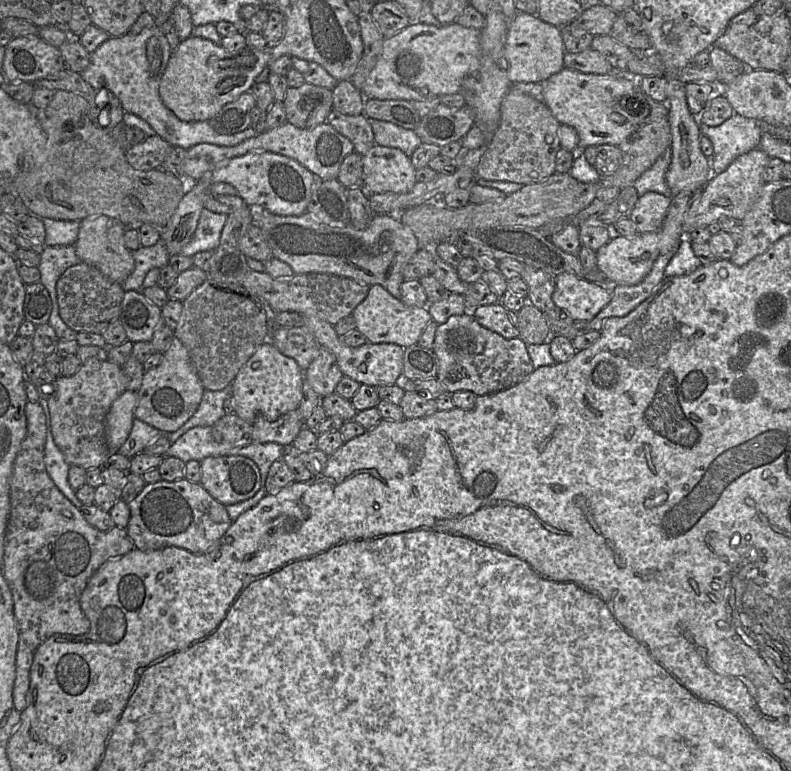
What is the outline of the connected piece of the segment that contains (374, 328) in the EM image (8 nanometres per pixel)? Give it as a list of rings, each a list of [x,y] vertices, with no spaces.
[[[381,285],[369,287],[367,297],[354,309],[351,314],[360,331],[370,343],[393,343],[403,348],[418,344],[418,340],[432,321],[432,316],[427,307],[407,306],[401,299],[392,296]]]

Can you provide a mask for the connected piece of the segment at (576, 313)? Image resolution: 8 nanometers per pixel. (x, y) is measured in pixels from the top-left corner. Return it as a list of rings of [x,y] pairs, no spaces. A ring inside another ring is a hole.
[[[567,272],[556,277],[552,295],[555,306],[568,312],[574,321],[593,319],[611,298],[610,285],[591,282]]]

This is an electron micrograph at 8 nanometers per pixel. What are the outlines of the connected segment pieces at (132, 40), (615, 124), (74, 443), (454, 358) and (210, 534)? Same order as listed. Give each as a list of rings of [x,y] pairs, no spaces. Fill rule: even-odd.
[[[155,26],[143,28],[138,34],[126,33],[119,37],[109,37],[90,54],[89,65],[80,72],[81,76],[95,90],[106,89],[112,92],[120,100],[124,112],[132,113],[145,120],[157,135],[172,146],[179,146],[186,150],[201,143],[231,147],[266,131],[266,112],[262,112],[258,124],[236,134],[222,135],[212,128],[209,120],[185,122],[169,110],[163,104],[159,94],[161,76],[152,75],[146,56],[148,39],[161,34],[161,26]]]
[[[563,67],[542,83],[543,102],[560,124],[572,126],[577,131],[578,149],[584,150],[588,146],[596,147],[601,144],[619,146],[644,125],[644,119],[649,114],[646,94],[639,79],[627,72],[585,74]],[[629,98],[635,99],[635,103],[627,102]]]
[[[97,358],[82,363],[72,376],[58,376],[56,391],[48,399],[54,443],[69,465],[90,470],[103,468],[110,456],[105,419],[112,403],[127,389],[123,367]]]
[[[471,311],[451,316],[445,323],[438,325],[433,351],[438,358],[437,378],[449,393],[470,391],[476,396],[497,393],[520,383],[534,371],[526,343],[520,337],[506,339],[483,327]]]
[[[186,478],[160,480],[146,484],[140,494],[128,503],[130,520],[127,533],[135,548],[143,551],[180,547],[191,553],[205,553],[213,548],[232,524],[224,505],[215,500],[198,482]]]

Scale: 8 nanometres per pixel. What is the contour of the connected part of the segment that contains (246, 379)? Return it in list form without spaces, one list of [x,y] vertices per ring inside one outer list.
[[[265,341],[232,382],[234,413],[253,424],[258,417],[275,421],[283,414],[298,409],[302,399],[304,372],[293,358],[282,354],[272,342]]]

